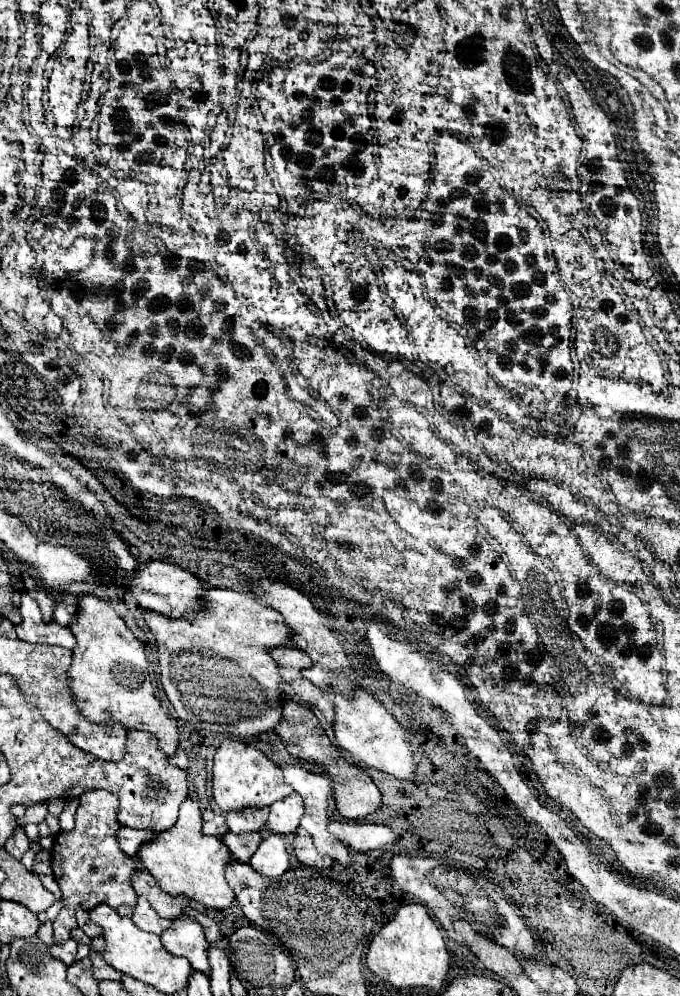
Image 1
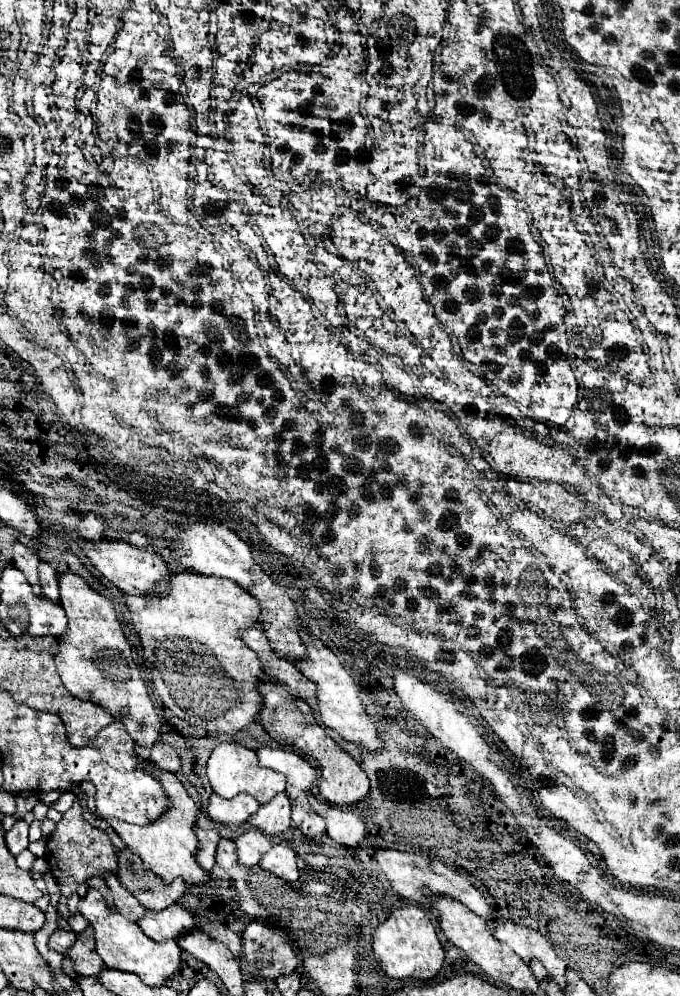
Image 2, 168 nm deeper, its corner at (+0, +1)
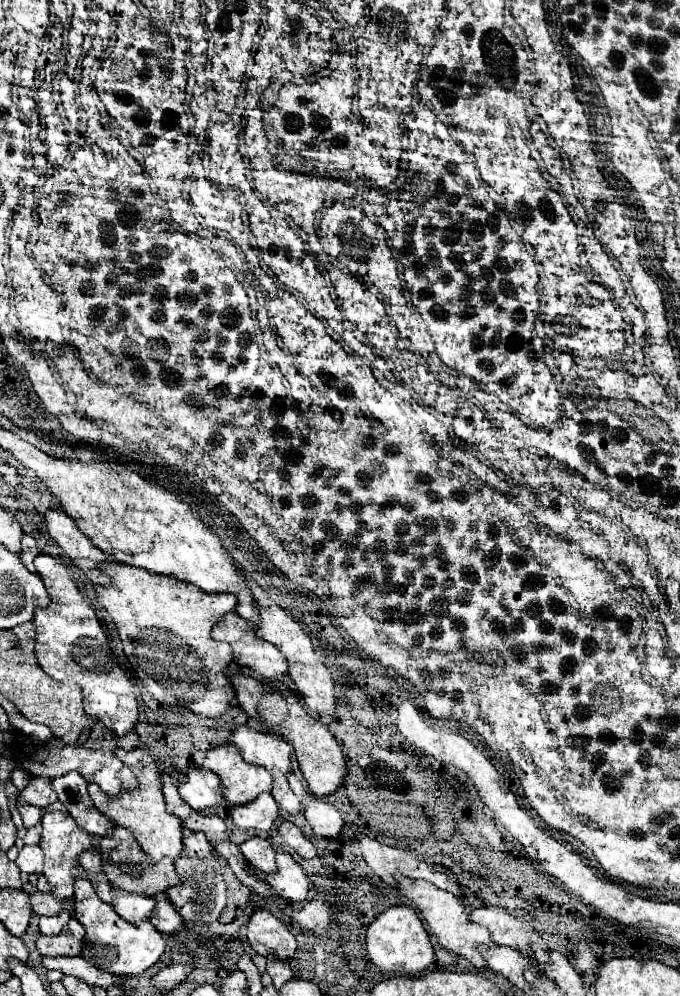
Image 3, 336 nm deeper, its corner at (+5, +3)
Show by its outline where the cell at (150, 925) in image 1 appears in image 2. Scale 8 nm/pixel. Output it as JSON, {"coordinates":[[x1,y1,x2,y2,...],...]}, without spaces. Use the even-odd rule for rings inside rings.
{"coordinates":[[106,874,104,880,106,880,106,886,108,886,110,892,112,892,116,910,118,910,122,916,126,916,128,920,132,920,132,922,140,920,140,916,144,916,146,908,142,908,140,902,138,902,132,894,128,894,128,890,124,890,124,888,120,886,120,882,118,882,118,878,116,878,114,874]]}

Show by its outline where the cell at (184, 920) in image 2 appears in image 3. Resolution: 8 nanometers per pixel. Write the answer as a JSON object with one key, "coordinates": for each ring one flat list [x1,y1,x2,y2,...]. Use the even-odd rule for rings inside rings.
{"coordinates":[[113,890,113,908,123,920,139,924,151,918,151,912,155,910,155,900,123,890]]}

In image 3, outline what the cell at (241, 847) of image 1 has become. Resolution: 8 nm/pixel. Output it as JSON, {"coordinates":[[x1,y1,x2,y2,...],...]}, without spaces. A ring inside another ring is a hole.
{"coordinates":[[253,836,247,842,243,842,239,848,251,868,265,872,265,874,275,872,275,852,265,838]]}

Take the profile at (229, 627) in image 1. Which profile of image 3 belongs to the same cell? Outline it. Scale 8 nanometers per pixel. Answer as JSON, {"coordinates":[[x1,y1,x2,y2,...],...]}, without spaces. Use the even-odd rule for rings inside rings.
{"coordinates":[[107,564,103,570,115,580,113,586,95,586,101,604,109,612,111,620,117,626,119,638,123,640,123,650,137,672,143,686,151,692,161,704,181,704,191,712,205,718,221,718,235,704,235,690,225,676,225,668,233,662,233,652,227,642,217,642,211,638,211,628,219,622,221,616,235,612,237,598,227,592,203,592,191,582,147,572,127,564]]}

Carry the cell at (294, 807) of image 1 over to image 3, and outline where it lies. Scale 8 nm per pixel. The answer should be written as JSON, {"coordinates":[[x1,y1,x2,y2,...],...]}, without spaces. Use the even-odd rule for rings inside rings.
{"coordinates":[[265,792,261,796,257,796,253,802,237,806,233,810,233,822,237,828,241,830,271,830,279,820,279,806,273,798,271,792]]}

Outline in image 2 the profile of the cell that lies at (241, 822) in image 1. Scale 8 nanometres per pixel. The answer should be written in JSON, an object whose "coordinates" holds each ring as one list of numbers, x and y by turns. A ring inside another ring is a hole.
{"coordinates":[[244,792,236,794,236,798,232,798,232,800,220,798,218,794,210,794,206,812,216,822,240,826,250,818,250,814,254,814,258,810,258,806,260,804,250,794,244,794]]}

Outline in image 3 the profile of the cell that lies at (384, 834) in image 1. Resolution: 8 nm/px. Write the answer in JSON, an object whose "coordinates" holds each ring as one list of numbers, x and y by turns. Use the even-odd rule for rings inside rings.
{"coordinates":[[307,794,303,800,303,816,315,834,323,838,337,838,345,826,339,810,333,804,321,802,315,796]]}

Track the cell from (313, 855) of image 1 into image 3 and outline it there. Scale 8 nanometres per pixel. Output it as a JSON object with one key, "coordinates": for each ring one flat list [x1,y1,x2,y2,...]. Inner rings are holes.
{"coordinates":[[283,822,283,824,279,826,279,834,281,834,281,838,287,842,287,846,289,846,291,850,295,850,301,858,309,860,309,858,317,856,317,848,315,848,291,822]]}

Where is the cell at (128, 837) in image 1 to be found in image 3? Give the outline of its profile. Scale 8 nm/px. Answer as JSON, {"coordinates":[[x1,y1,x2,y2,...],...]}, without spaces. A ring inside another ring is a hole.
{"coordinates":[[69,772,55,778,51,782,51,788,57,792,59,802,69,810,79,828,87,830,93,836,105,836,107,832,111,832,111,828,115,828,111,820,107,820,93,808,87,796,87,782,79,772]]}

